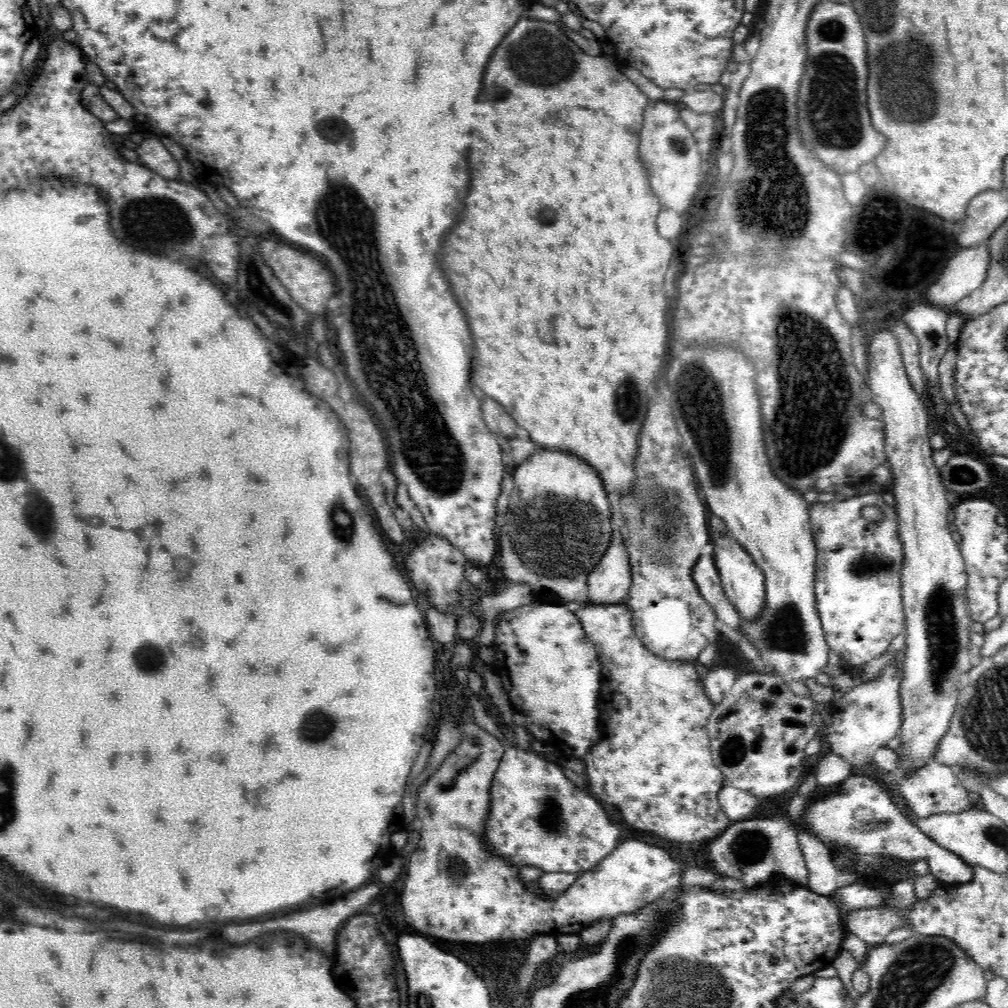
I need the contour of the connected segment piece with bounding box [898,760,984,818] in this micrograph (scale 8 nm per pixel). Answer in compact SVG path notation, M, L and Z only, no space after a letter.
M933 760L912 775L901 776L898 782L904 801L918 818L927 818L934 814L959 814L974 808L984 810L980 803L977 804L970 798L968 789L959 782L955 768L938 764Z

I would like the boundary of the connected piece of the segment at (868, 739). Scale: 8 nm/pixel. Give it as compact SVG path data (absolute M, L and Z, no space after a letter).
M900 651L892 662L883 668L878 678L846 690L840 703L832 704L829 710L832 722L825 731L827 749L850 762L854 769L852 772L862 774L873 764L876 751L886 746L900 732L903 721L900 696L902 656L903 653Z

